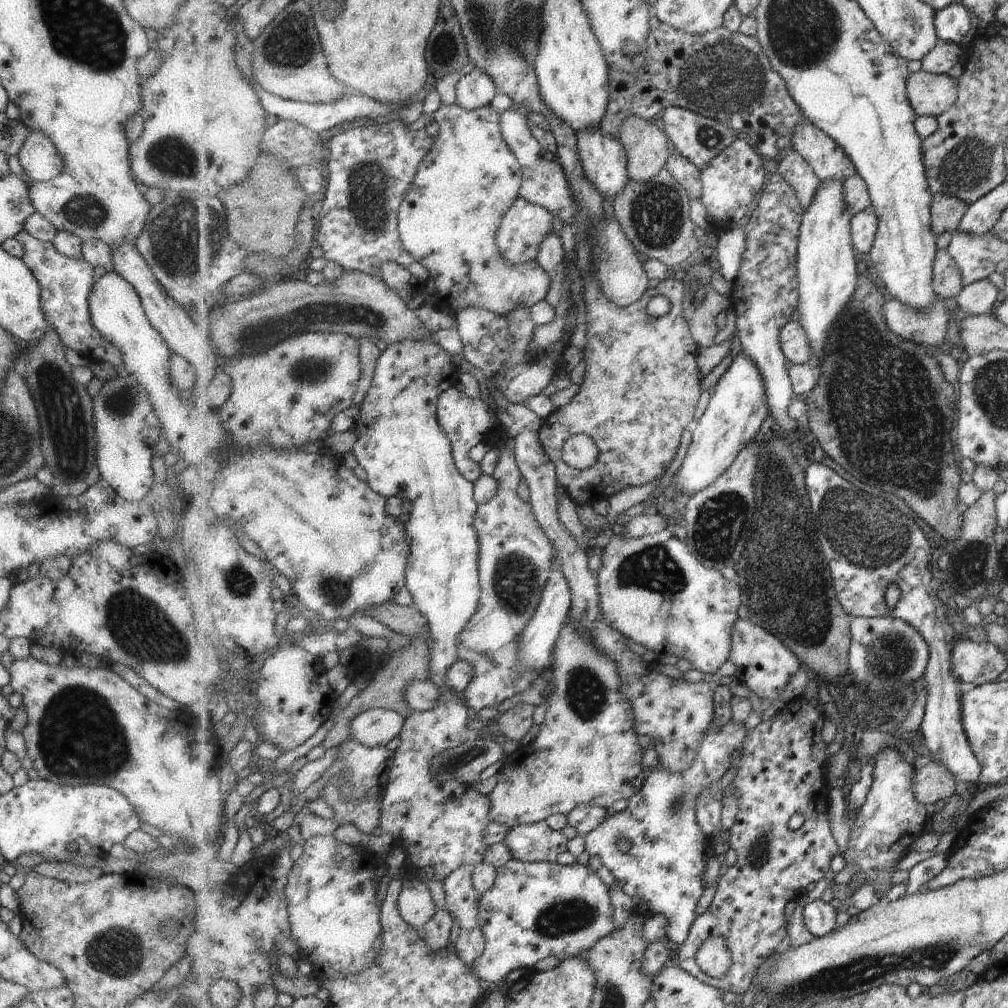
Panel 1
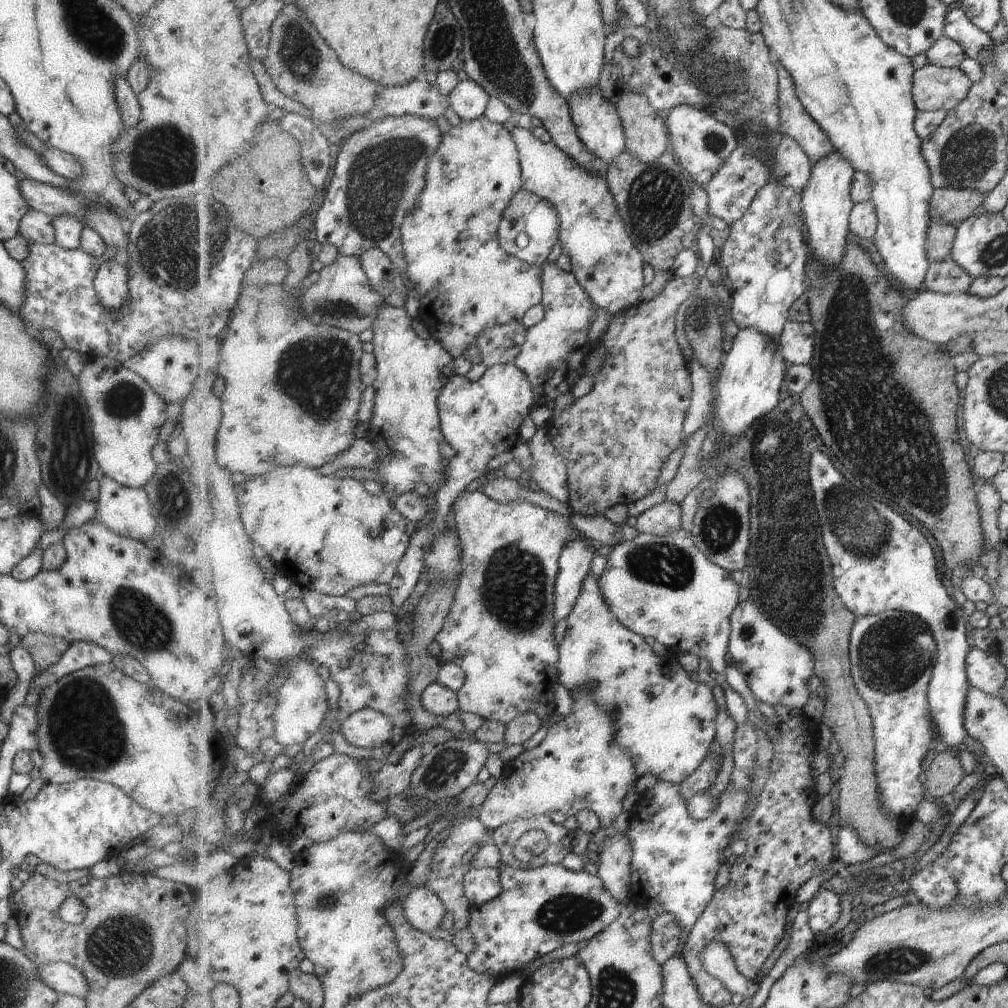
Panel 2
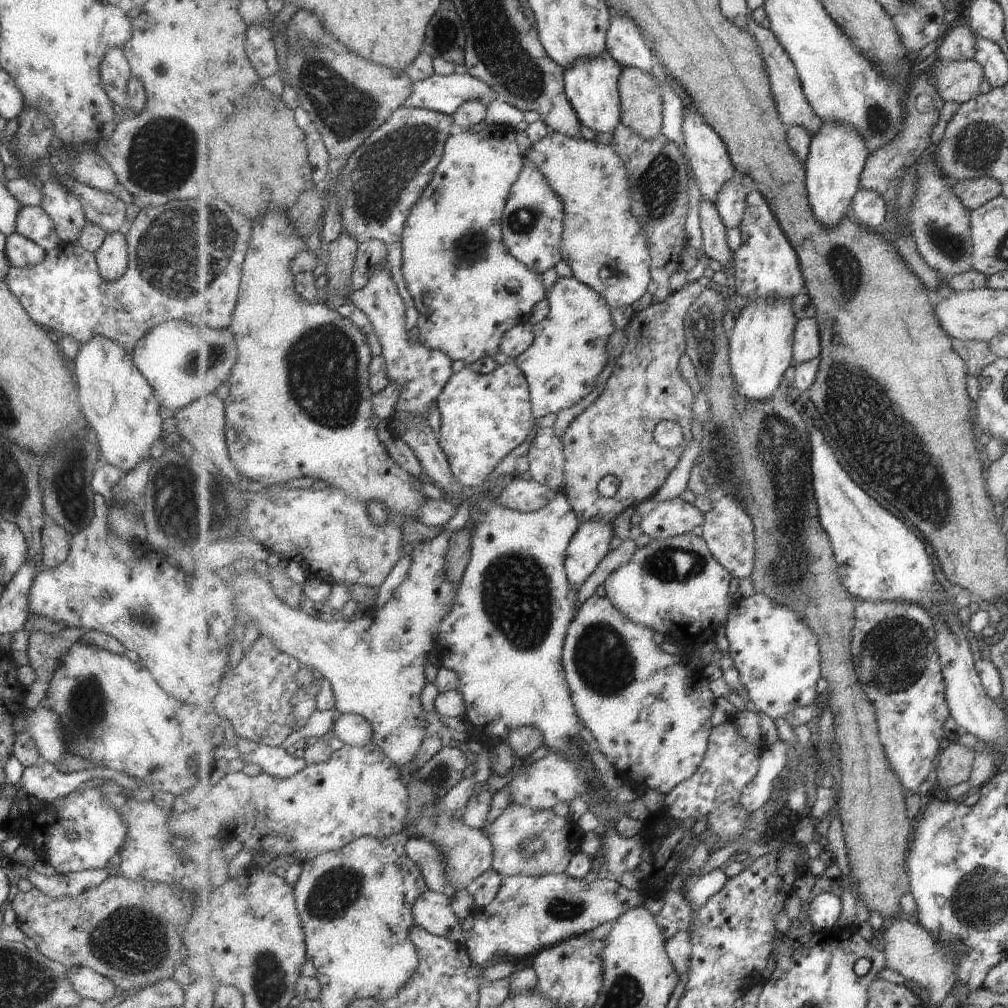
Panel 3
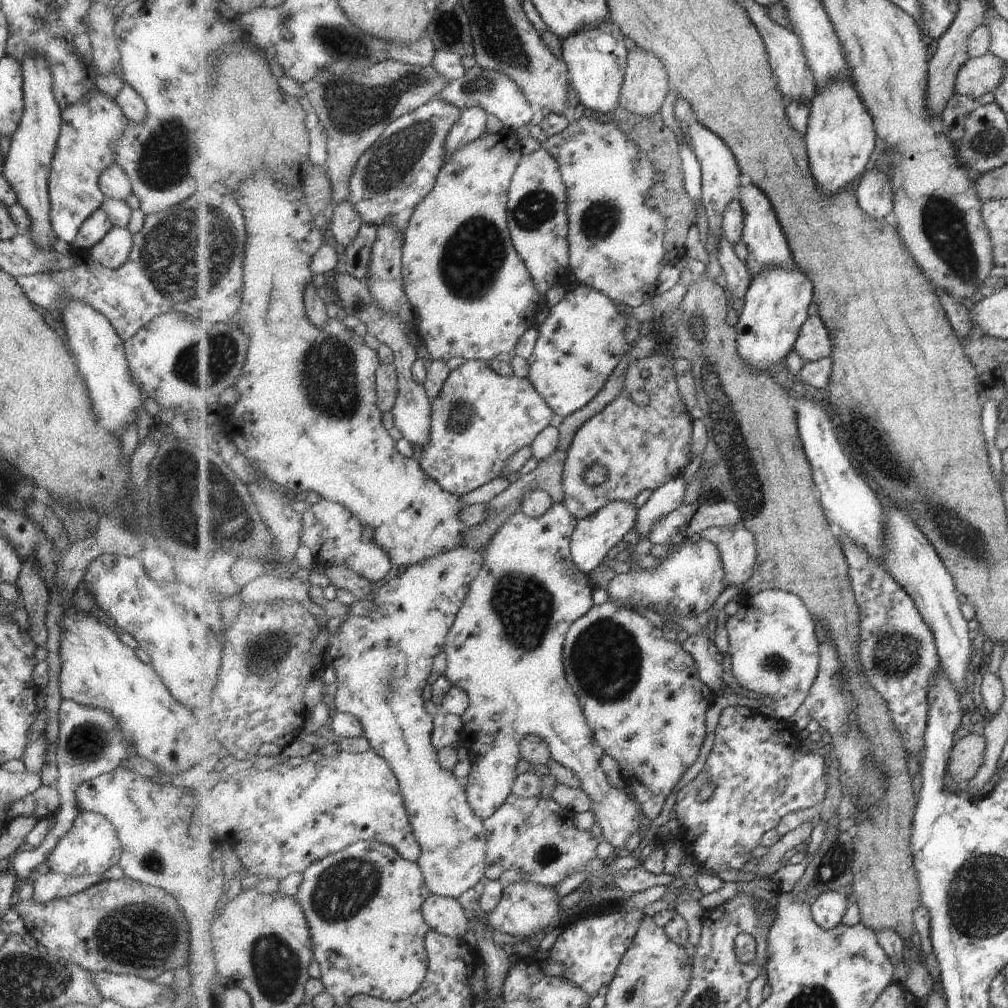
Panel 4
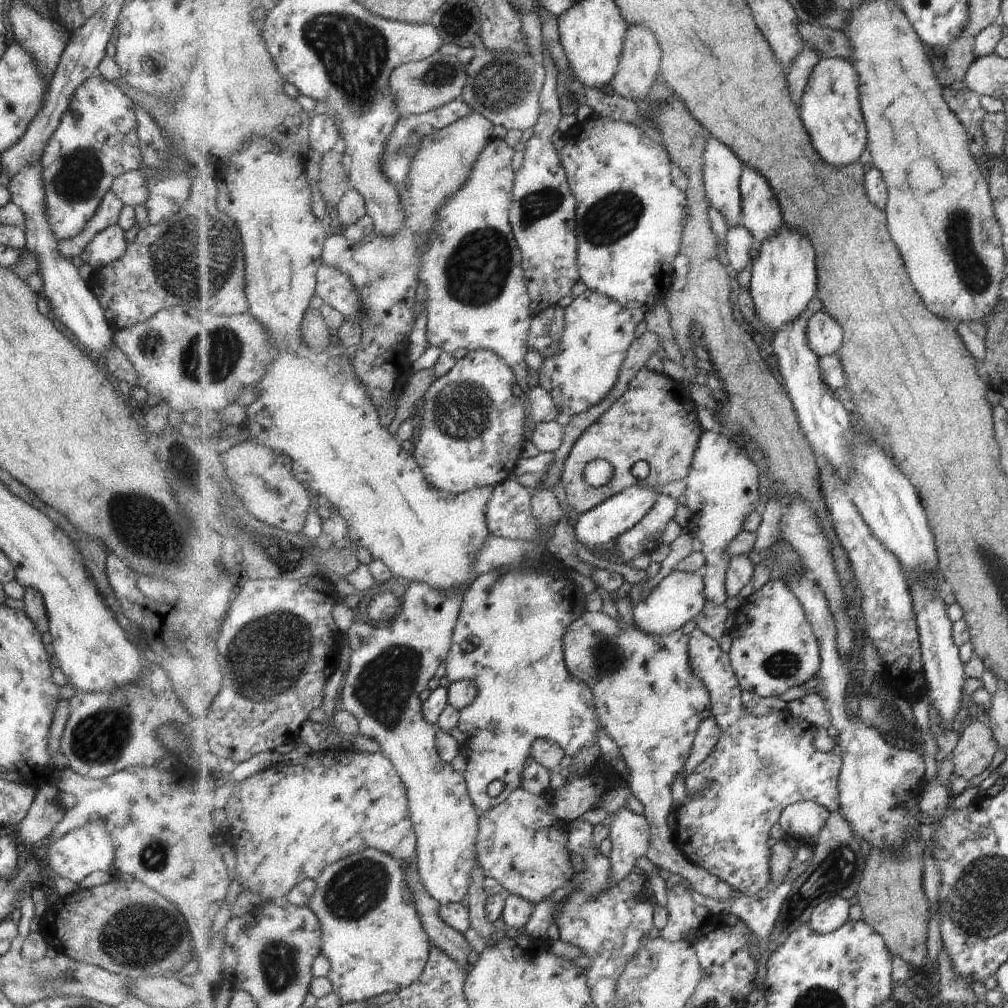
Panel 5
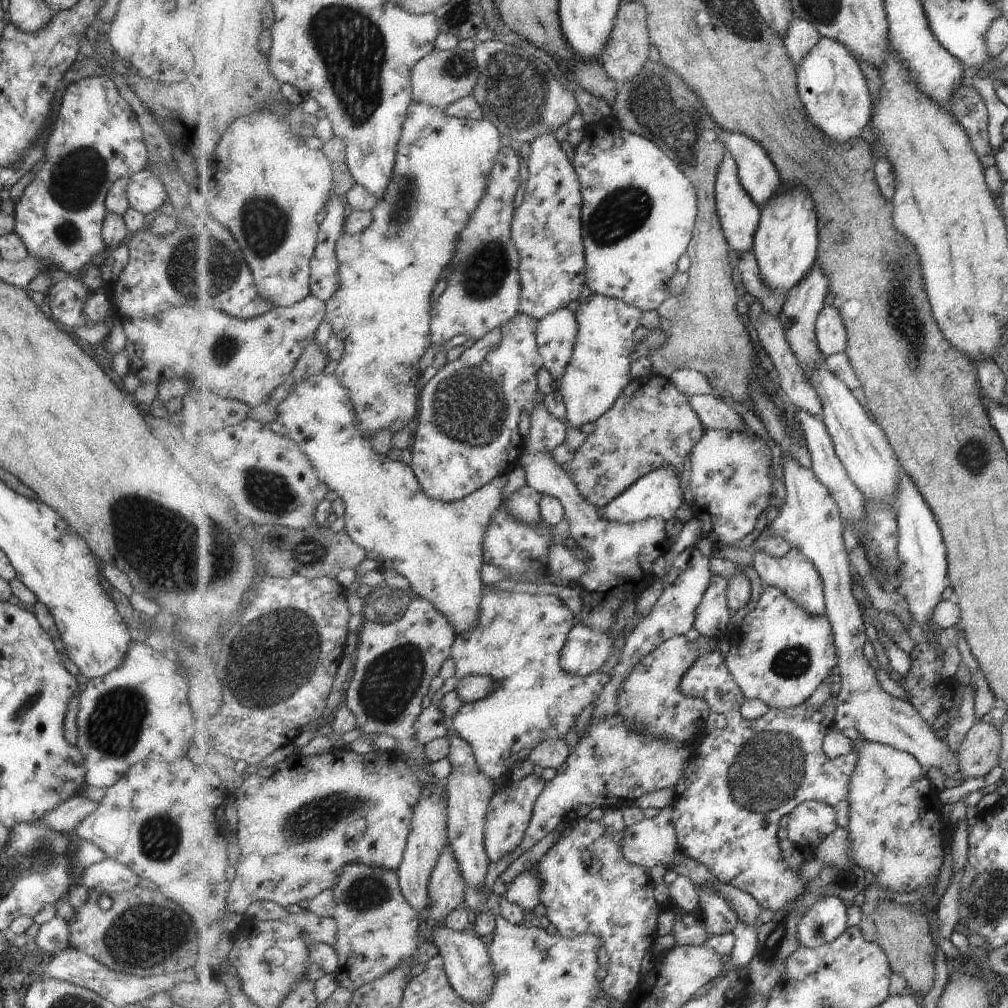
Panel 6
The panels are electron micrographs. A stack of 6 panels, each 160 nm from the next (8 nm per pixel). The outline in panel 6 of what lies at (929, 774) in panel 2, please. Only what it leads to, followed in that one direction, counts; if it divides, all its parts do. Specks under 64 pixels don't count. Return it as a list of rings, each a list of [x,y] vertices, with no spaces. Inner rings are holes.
[[[975,721],[956,752],[963,778],[983,778],[997,766],[999,734],[993,724]]]

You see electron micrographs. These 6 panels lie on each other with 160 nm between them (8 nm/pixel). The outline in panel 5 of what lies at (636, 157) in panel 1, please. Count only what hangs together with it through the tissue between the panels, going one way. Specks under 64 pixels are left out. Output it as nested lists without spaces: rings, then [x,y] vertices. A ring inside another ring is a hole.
[[[642,24],[628,25],[628,36],[625,37],[620,66],[611,84],[617,94],[635,101],[637,97],[649,96],[652,86],[661,79],[661,56],[663,54],[661,54],[659,42],[647,26]]]

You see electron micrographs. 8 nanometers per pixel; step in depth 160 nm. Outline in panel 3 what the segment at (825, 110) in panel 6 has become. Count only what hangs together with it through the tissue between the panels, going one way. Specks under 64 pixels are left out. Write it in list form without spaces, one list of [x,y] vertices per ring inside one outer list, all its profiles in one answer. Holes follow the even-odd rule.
[[[837,122],[824,124],[821,126],[821,132],[815,138],[812,138],[809,158],[805,165],[806,186],[808,187],[809,204],[811,204],[817,222],[821,222],[821,226],[835,228],[835,226],[839,226],[843,222],[843,218],[852,215],[852,201],[860,190],[861,174],[864,173],[869,158],[870,152],[865,140],[859,135],[857,130],[853,127],[845,126],[845,124],[837,124]]]

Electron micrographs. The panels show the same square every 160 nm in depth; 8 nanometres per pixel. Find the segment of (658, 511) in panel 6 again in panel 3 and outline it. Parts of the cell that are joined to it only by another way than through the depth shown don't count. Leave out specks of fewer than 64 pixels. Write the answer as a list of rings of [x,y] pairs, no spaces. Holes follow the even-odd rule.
[[[585,522],[573,536],[569,544],[568,555],[565,560],[565,570],[573,590],[578,591],[585,580],[597,570],[601,560],[611,550],[611,540],[616,532],[612,524],[607,522]]]

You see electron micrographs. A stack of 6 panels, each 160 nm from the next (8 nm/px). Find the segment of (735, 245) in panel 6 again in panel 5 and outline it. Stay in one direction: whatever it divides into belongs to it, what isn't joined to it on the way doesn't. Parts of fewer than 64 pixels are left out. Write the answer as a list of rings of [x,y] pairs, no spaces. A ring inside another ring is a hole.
[[[715,136],[708,137],[704,152],[704,181],[710,204],[726,219],[728,228],[742,225],[744,219],[744,199],[741,192],[741,179],[744,162],[727,144]]]

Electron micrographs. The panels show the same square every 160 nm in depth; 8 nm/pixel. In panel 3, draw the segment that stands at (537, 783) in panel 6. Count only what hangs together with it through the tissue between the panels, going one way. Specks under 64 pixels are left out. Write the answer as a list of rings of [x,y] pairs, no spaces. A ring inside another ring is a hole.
[[[510,804],[493,821],[487,834],[495,847],[494,869],[503,876],[562,874],[575,854],[581,853],[581,840],[585,832],[577,822],[557,816],[551,810],[533,810],[519,804]]]

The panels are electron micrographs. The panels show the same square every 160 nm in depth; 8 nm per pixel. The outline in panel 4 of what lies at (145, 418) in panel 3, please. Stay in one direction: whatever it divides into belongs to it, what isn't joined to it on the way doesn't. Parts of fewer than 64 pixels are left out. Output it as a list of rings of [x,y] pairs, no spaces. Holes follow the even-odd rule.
[[[81,301],[63,303],[56,316],[64,323],[67,344],[78,373],[86,384],[90,409],[97,426],[109,429],[119,437],[124,426],[134,423],[136,413],[147,397],[128,371],[122,340],[103,315]]]

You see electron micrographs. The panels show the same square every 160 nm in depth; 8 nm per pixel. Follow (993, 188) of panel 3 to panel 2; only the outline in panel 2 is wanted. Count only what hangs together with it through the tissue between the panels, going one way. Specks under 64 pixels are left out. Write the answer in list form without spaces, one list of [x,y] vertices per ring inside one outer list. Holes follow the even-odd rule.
[[[955,188],[935,189],[931,201],[932,220],[943,220],[956,227],[981,211],[985,195],[977,190],[955,190]]]

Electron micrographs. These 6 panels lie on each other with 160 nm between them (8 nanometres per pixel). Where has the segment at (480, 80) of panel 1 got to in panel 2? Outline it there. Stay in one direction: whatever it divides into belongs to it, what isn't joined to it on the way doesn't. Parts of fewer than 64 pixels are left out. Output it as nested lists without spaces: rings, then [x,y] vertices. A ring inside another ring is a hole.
[[[475,80],[460,81],[449,96],[450,108],[462,120],[476,120],[486,114],[491,99],[488,91]]]

